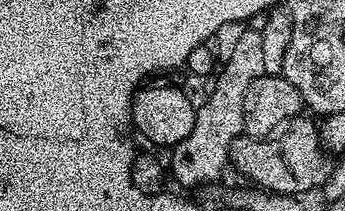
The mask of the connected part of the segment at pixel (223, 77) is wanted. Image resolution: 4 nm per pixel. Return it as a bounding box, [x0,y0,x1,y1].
[169,27,265,187]

